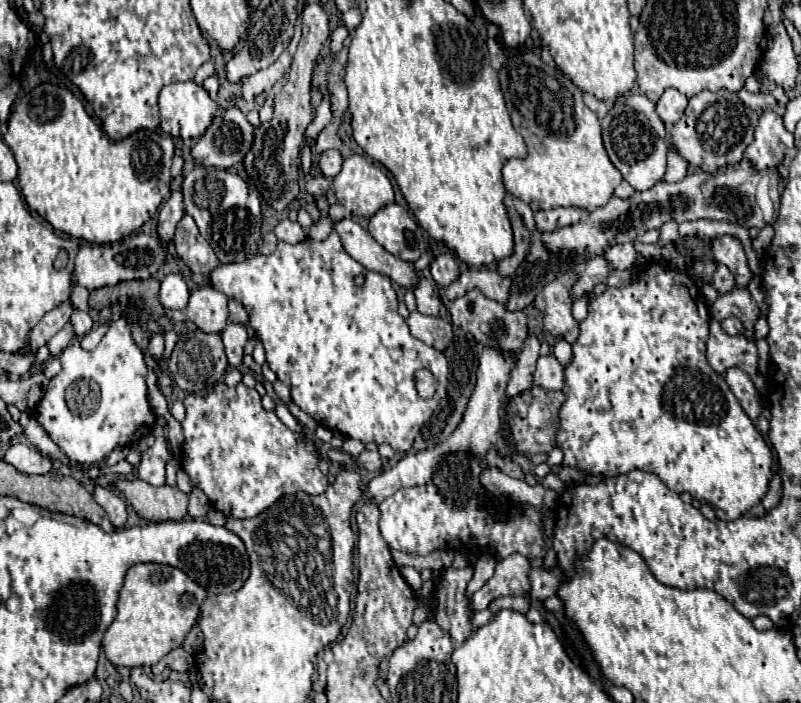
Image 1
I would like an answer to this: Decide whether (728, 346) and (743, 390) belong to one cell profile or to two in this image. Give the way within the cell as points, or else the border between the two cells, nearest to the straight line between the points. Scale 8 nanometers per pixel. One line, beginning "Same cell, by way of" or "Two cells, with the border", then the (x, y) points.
Two cells, with the border (724, 375), (731, 367), (738, 367), (753, 380), (755, 387), (762, 397)

